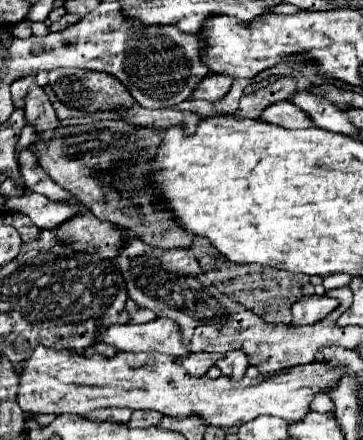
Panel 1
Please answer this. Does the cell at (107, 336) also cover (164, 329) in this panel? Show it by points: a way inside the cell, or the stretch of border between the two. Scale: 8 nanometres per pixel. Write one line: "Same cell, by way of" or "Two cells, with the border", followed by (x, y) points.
Same cell, by way of (149, 330)

